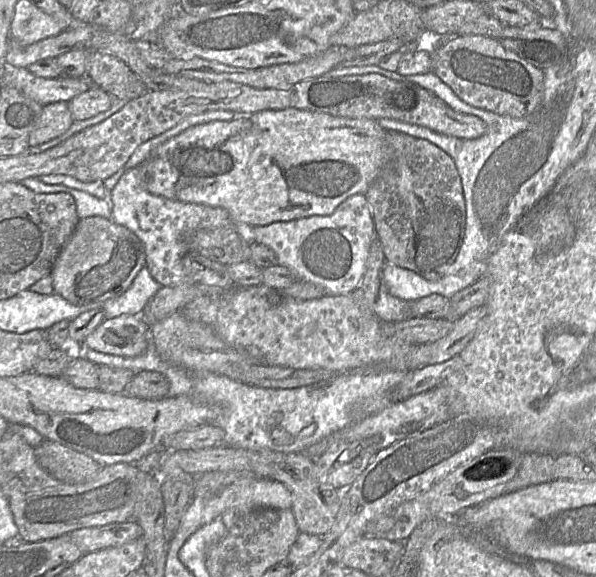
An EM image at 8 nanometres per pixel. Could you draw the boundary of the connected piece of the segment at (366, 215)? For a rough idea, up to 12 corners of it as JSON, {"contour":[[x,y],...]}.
{"contour":[[366,194],[330,215],[251,226],[297,280],[359,287],[375,236]]}

